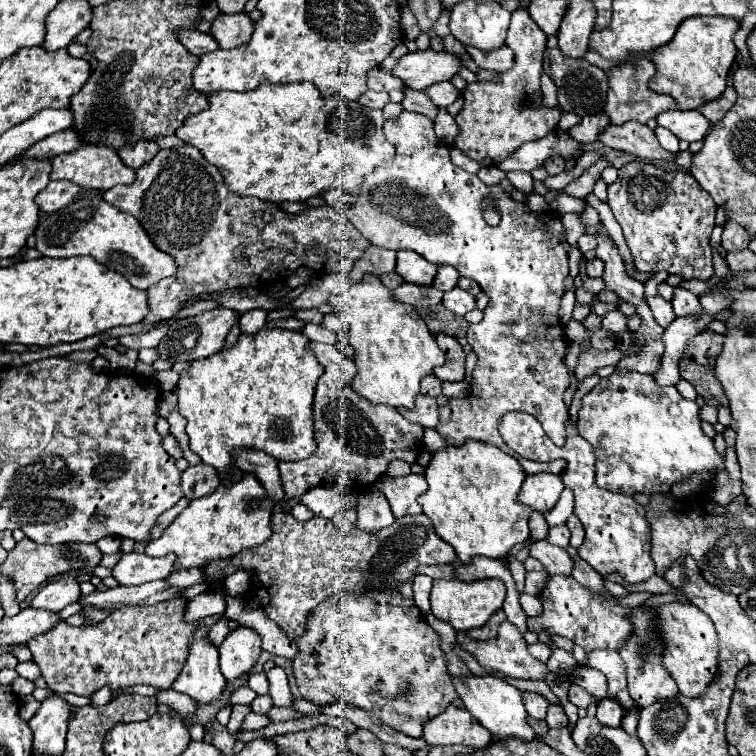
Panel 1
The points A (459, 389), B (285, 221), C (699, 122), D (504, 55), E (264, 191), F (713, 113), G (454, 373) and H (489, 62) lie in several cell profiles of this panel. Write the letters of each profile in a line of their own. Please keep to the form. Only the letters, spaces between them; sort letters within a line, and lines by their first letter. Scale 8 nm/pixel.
A
B
C
D H
E
F
G

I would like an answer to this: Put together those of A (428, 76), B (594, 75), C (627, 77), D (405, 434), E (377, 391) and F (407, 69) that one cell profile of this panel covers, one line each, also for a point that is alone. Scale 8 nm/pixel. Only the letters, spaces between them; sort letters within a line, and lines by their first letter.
A F
B
C
D
E

